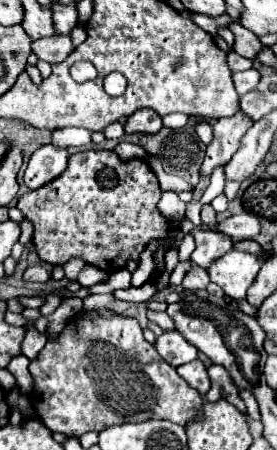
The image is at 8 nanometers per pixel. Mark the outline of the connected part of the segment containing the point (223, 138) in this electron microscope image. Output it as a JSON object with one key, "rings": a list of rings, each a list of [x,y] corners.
{"rings":[[[241,109],[229,119],[211,119],[211,117],[197,117],[195,121],[205,121],[213,127],[213,141],[207,147],[205,161],[201,167],[201,175],[211,175],[217,165],[225,165],[233,153],[245,131],[253,125],[253,119],[245,115]]]}

